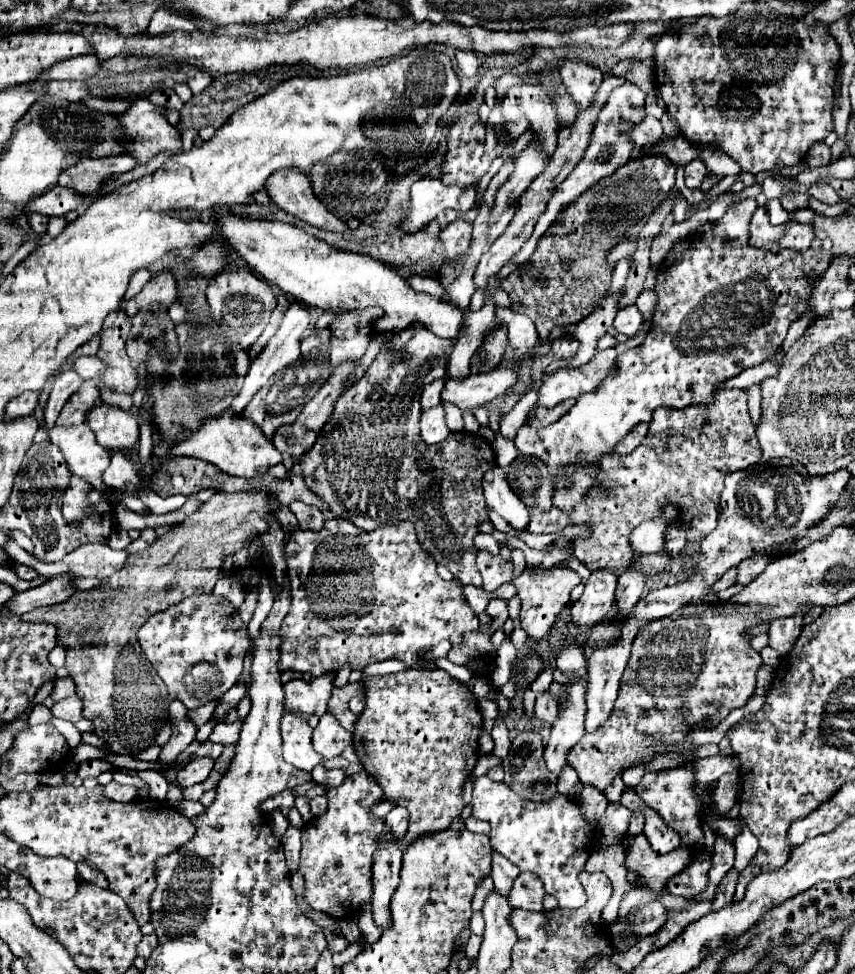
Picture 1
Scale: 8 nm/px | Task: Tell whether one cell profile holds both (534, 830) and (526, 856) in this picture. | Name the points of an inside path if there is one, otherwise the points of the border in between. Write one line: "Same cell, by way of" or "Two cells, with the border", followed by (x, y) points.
Same cell, by way of (523, 846)

